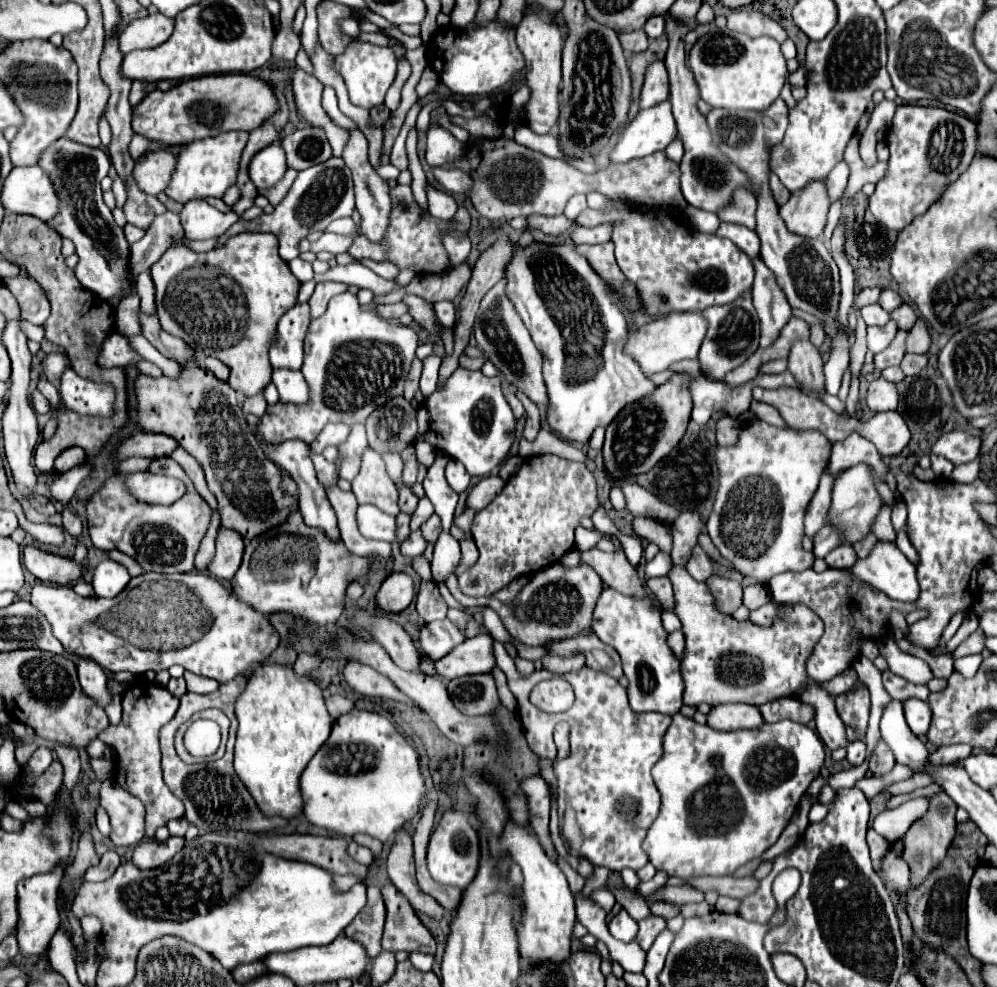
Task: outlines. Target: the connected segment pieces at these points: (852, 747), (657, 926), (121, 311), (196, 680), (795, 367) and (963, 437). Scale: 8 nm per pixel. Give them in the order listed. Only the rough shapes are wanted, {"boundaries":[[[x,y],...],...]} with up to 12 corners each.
{"boundaries":[[[862,740],[848,744],[846,760],[860,766],[866,760],[866,744]],[[650,916],[638,922],[636,942],[650,950],[666,928],[666,918]],[[140,298],[116,306],[116,330],[122,336],[142,334]],[[184,672],[190,692],[208,694],[220,684],[212,678]],[[810,340],[792,344],[788,370],[802,388],[824,392],[822,356]],[[962,430],[942,434],[930,454],[952,464],[972,462],[978,436]]]}

